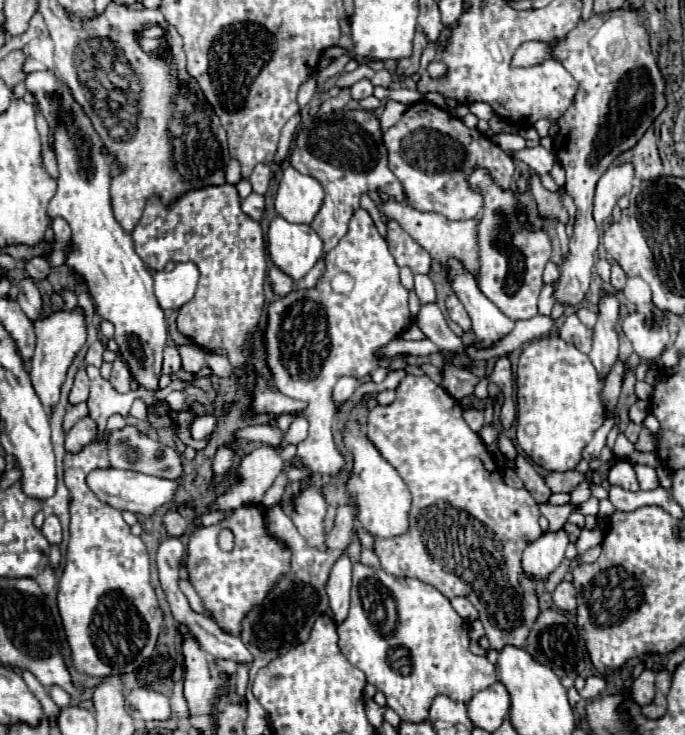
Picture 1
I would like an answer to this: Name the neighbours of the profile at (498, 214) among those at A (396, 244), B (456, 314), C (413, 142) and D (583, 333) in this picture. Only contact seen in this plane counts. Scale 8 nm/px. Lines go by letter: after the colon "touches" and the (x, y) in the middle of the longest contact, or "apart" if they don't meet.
A: apart
B: apart
C: touches (479, 191)
D: apart

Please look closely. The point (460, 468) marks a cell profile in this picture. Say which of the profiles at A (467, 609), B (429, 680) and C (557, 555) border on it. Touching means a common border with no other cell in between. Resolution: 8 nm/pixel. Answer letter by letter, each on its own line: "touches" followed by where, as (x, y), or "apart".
A: touches (469, 602)
B: touches (418, 579)
C: touches (521, 563)

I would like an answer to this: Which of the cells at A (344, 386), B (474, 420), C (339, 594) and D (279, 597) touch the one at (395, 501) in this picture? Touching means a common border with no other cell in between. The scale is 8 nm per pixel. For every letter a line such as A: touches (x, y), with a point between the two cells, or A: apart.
A: apart
B: apart
C: apart
D: touches (357, 511)

